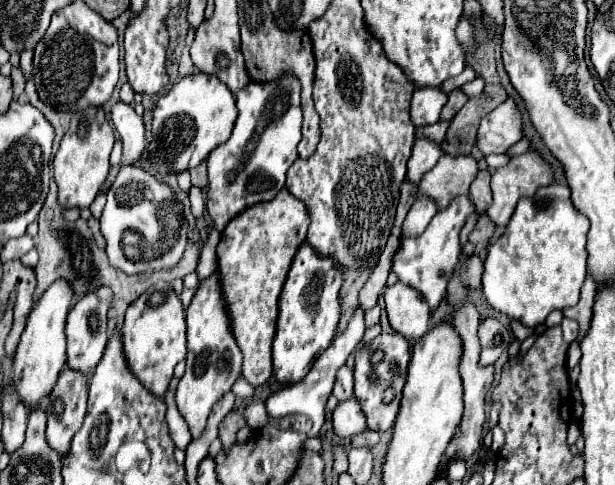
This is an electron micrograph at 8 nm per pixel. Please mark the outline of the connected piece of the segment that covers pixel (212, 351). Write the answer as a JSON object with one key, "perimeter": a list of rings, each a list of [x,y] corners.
{"perimeter":[[[218,272],[200,282],[192,298],[192,304],[186,310],[186,324],[188,324],[188,356],[186,356],[186,372],[176,388],[176,404],[192,432],[192,438],[200,438],[206,428],[206,418],[212,406],[224,394],[230,392],[232,384],[238,380],[242,372],[242,352],[232,334],[230,314],[226,310]]]}

